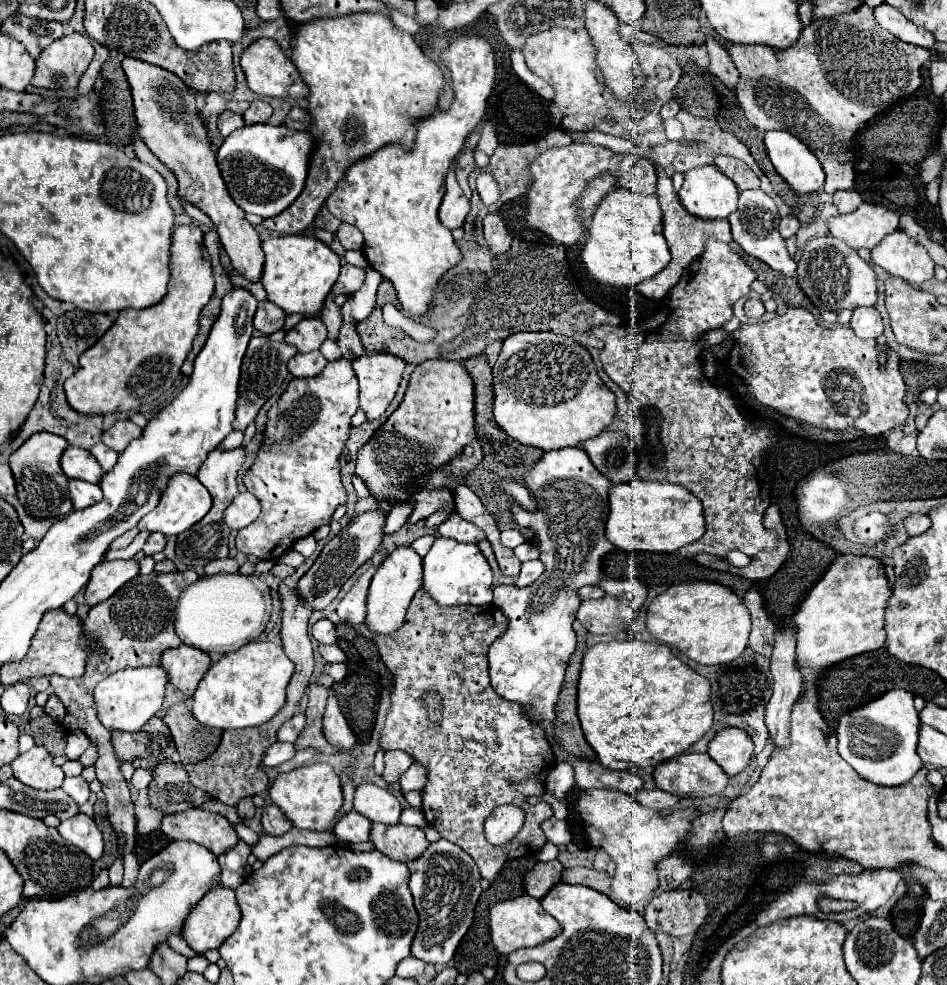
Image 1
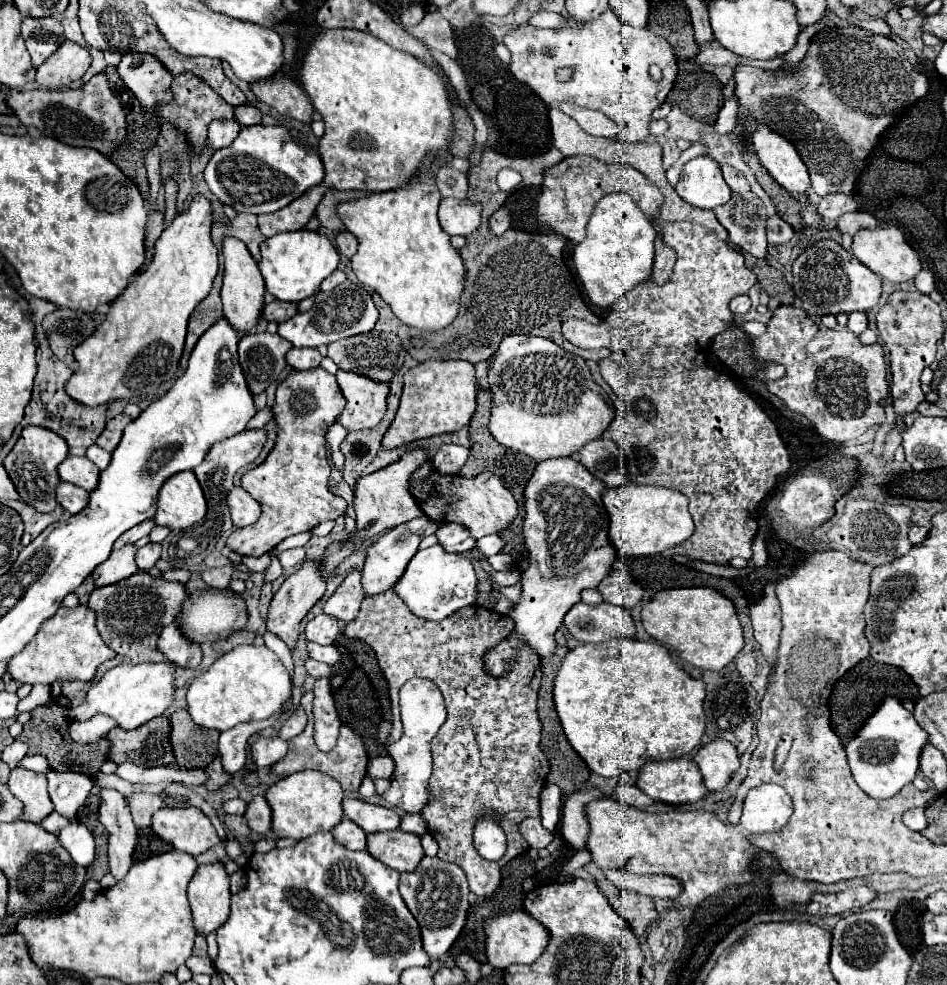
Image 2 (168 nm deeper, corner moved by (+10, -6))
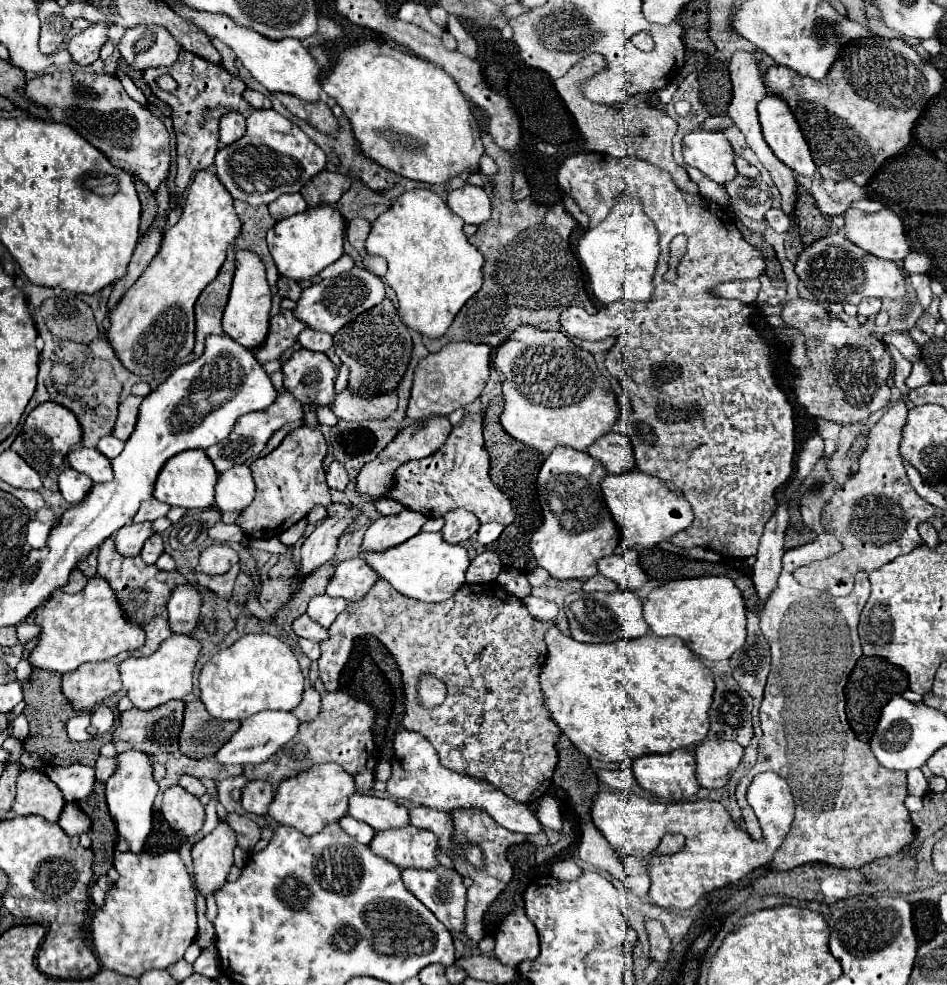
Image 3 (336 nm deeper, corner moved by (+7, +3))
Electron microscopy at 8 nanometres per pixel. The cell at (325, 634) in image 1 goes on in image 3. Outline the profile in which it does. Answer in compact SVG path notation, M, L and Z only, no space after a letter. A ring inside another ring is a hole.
M320 595L310 601L308 617L312 617L316 623L320 623L324 629L328 629L346 607L348 607L348 601L344 601L344 599L330 599L328 595Z

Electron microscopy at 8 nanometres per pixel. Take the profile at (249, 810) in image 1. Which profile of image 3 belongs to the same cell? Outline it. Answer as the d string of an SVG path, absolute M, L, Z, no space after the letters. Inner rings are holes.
M228 813L228 815L226 815L226 823L234 829L238 847L240 847L242 851L250 853L250 851L256 847L256 843L260 841L260 827L258 827L250 817L236 815L236 813Z

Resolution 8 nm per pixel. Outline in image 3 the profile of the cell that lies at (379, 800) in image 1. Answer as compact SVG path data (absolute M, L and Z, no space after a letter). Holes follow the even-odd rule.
M354 793L350 797L350 811L352 817L358 821L368 823L374 831L402 827L408 823L408 809L394 799L380 799L372 795Z

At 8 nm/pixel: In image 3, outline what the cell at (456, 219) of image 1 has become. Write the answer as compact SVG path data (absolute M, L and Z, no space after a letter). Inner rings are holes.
M464 185L448 193L448 207L464 219L464 223L480 225L490 217L490 199L482 187Z

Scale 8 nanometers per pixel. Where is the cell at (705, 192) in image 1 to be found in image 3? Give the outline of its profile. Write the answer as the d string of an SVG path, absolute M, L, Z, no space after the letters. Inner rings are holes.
M692 131L684 137L684 161L708 179L726 185L736 177L734 153L726 137L716 131Z

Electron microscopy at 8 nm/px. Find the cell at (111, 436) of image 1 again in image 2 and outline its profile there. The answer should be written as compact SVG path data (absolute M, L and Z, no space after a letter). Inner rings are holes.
M119 414L119 416L111 418L111 420L107 422L103 434L99 436L97 446L105 448L107 452L113 452L113 450L117 448L119 440L121 440L121 436L123 436L123 430L125 430L125 426L127 426L129 422L131 422L131 420L127 418L127 414Z

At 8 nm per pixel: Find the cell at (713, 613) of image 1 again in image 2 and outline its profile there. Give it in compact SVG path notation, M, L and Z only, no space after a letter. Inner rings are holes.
M669 588L651 598L641 620L651 638L673 646L677 656L701 670L725 668L743 648L743 628L737 620L735 606L729 598L713 588Z

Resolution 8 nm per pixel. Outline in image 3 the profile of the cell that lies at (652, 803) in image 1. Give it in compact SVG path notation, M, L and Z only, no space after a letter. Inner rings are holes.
M604 769L604 771L598 771L598 779L618 791L630 791L632 787L638 785L630 769L612 769L612 771Z

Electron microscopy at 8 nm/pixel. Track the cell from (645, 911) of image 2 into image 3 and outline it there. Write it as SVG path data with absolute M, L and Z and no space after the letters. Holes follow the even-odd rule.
M646 919L646 931L648 931L648 941L650 941L650 959L664 963L670 951L670 937L664 925L656 919Z

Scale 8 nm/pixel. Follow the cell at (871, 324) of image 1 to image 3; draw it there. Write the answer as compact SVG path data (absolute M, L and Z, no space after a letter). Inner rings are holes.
M866 297L864 301L860 301L860 303L858 303L858 315L864 315L864 317L874 317L878 311L880 311L880 299Z

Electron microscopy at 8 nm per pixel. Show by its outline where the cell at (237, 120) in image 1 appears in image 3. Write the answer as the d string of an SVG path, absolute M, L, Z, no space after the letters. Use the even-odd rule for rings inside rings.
M226 113L220 119L220 143L222 145L230 145L236 139L240 139L246 131L246 117L242 113Z

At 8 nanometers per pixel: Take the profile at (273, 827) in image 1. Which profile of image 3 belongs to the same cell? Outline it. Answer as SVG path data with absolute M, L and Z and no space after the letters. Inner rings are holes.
M250 781L242 789L242 807L254 815L266 815L274 799L274 789L268 781Z

